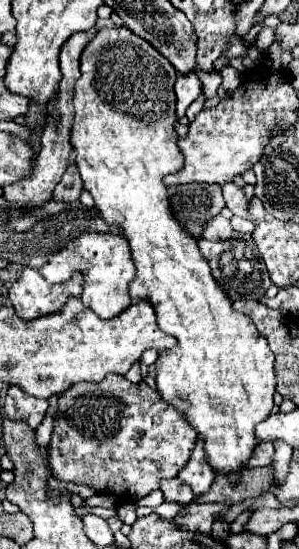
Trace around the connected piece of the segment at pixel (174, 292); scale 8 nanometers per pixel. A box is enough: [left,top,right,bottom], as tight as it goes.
[70,26,276,484]

